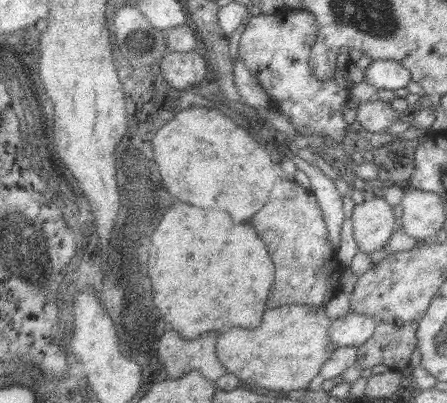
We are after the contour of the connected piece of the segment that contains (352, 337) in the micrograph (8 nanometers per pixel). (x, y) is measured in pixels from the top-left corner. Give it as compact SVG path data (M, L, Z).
M348 311L346 315L332 319L328 333L330 340L339 347L358 348L375 330L374 319L370 316Z

